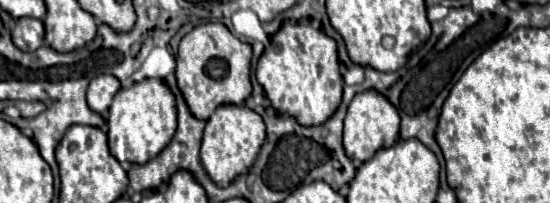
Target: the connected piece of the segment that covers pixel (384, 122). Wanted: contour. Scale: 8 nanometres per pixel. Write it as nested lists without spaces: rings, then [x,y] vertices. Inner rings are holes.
[[[367,90],[353,98],[353,102],[349,104],[349,110],[345,116],[345,128],[343,128],[343,146],[351,160],[357,160],[357,162],[371,160],[371,156],[377,150],[393,146],[397,142],[397,134],[399,134],[399,114],[385,96],[381,96],[375,90]]]

